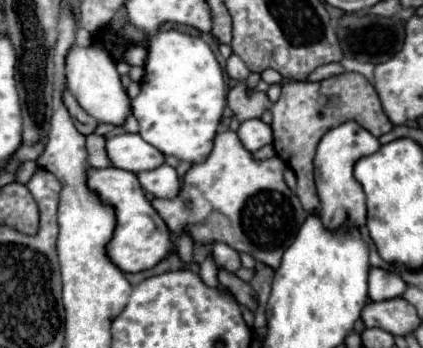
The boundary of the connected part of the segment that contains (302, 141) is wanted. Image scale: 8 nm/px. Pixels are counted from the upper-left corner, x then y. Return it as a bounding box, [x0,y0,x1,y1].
[267,73,393,211]

